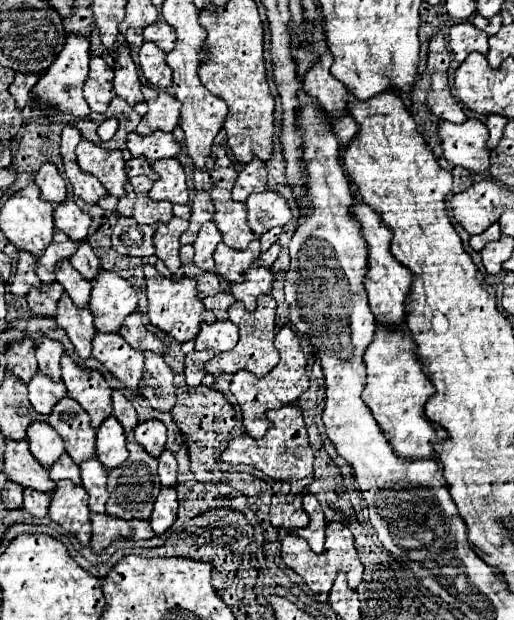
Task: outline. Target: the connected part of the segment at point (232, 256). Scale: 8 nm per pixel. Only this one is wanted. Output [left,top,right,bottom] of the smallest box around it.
[214,237,260,283]

